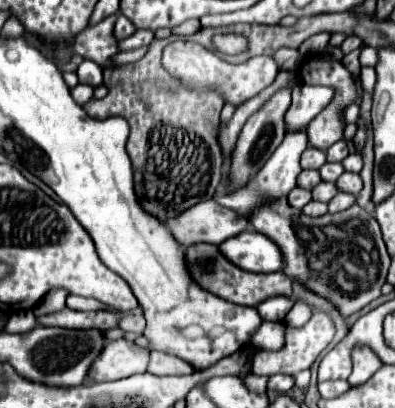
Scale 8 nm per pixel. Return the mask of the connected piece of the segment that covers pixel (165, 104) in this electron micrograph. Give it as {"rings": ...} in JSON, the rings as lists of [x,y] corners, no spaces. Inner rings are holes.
{"rings":[[[176,37],[168,39],[154,39],[148,45],[146,55],[128,65],[110,65],[104,71],[104,85],[108,87],[108,95],[104,99],[90,99],[82,105],[82,109],[92,119],[108,119],[114,115],[120,115],[128,119],[130,123],[130,137],[126,143],[128,155],[132,159],[134,167],[134,187],[136,195],[142,203],[142,207],[160,219],[176,217],[176,213],[186,211],[190,205],[196,205],[202,199],[212,199],[220,179],[222,179],[222,149],[218,143],[218,123],[220,123],[220,111],[224,107],[224,101],[216,97],[216,93],[196,93],[182,89],[164,69],[160,63],[162,49],[174,41]]]}

